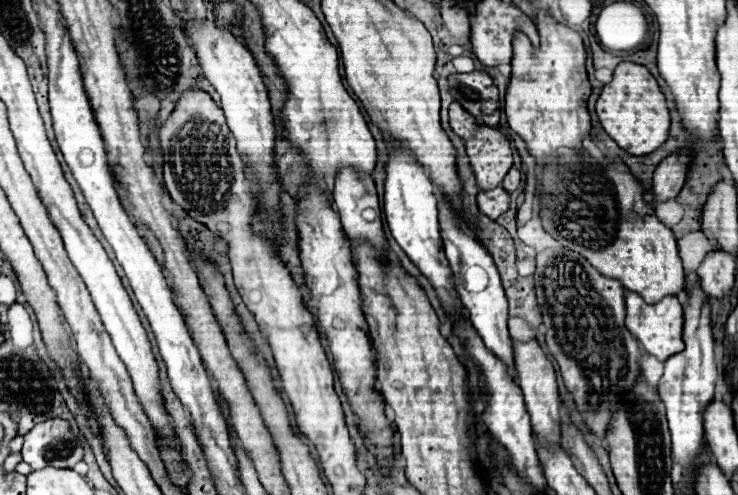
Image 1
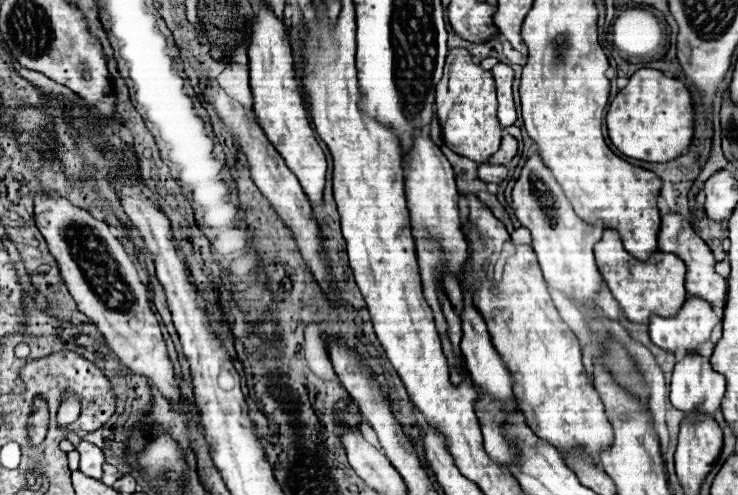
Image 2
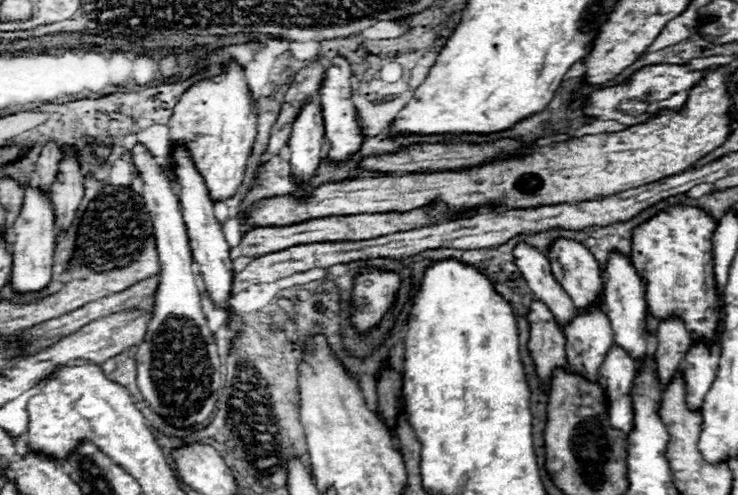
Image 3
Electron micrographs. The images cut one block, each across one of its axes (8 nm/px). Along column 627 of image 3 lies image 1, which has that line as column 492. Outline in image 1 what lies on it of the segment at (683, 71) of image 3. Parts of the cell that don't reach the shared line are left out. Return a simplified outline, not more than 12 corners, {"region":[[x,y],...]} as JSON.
{"region":[[486,72],[450,74],[454,100],[498,124],[498,88]]}

